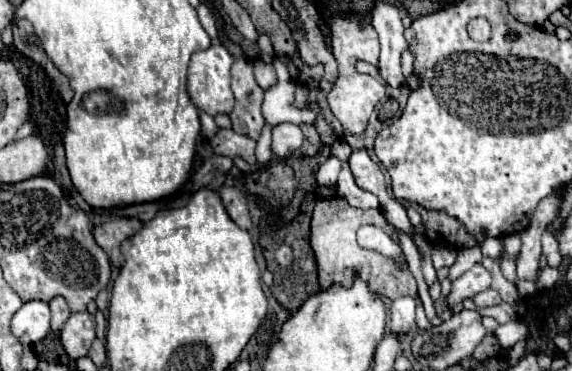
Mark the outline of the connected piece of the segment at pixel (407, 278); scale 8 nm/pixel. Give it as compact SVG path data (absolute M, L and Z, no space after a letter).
M333 197L333 199L319 199L313 209L313 219L311 219L311 247L317 257L317 269L319 269L319 283L321 289L329 289L331 285L339 283L343 287L351 287L355 275L359 275L363 281L369 283L369 289L377 293L379 297L387 299L399 299L399 297L413 297L417 305L421 305L419 293L417 293L417 283L409 271L399 271L393 261L387 257L381 257L379 253L367 251L357 245L355 233L361 225L371 223L377 225L385 231L391 233L391 227L387 225L383 213L379 209L355 209L351 207L343 197Z

